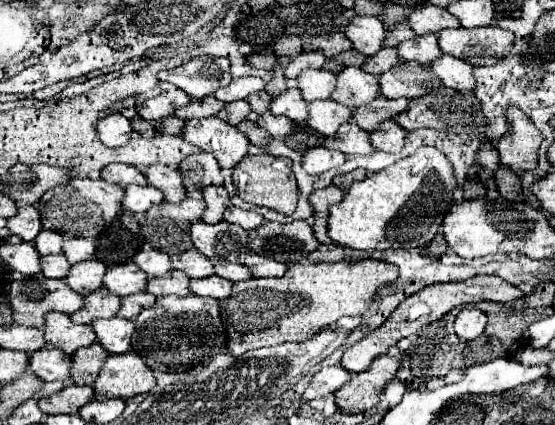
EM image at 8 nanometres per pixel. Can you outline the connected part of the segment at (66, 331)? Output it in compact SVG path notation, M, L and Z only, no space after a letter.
M49 312L45 320L45 340L69 356L75 354L75 350L97 342L89 324L75 324L63 312Z

